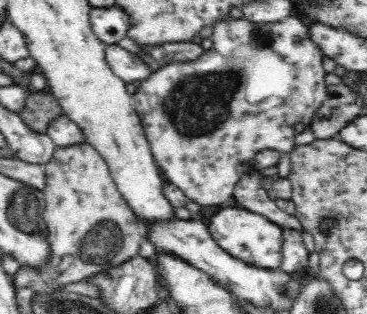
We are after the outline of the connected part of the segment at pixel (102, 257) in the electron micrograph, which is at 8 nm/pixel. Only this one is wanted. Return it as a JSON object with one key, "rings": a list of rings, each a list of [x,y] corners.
{"rings":[[[78,140],[70,145],[57,145],[54,148],[43,167],[41,190],[46,202],[43,215],[53,241],[52,263],[42,271],[22,267],[16,275],[17,288],[30,286],[34,291],[52,293],[61,284],[84,281],[90,272],[101,270],[104,265],[109,267],[138,256],[141,242],[146,238],[144,228],[140,226],[134,212],[119,192],[106,160],[88,140]]]}

